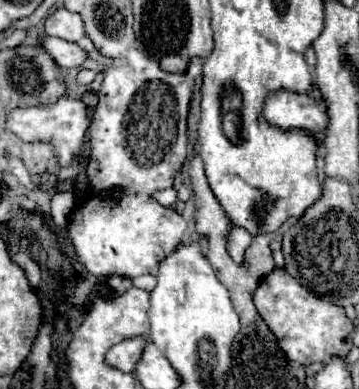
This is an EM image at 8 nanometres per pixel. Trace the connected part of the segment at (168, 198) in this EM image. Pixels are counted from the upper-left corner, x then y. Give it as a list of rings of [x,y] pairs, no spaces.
[[[169,187],[169,189],[163,189],[163,191],[153,193],[153,199],[159,201],[161,205],[165,205],[165,207],[171,207],[177,201],[177,191],[173,187]]]

